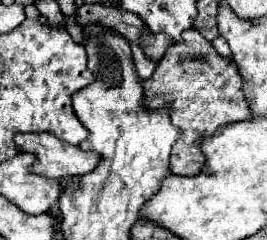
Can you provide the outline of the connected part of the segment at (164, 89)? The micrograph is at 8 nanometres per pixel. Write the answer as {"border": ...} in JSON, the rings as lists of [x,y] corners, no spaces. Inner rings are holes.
{"border":[[[192,29],[182,33],[182,43],[176,43],[166,51],[166,55],[156,65],[154,75],[142,81],[142,87],[146,107],[168,107],[172,123],[180,129],[180,137],[172,147],[170,155],[170,173],[174,175],[200,173],[204,165],[200,141],[204,139],[204,135],[212,135],[220,125],[244,121],[250,117],[250,109],[242,93],[242,79],[238,67],[222,59],[212,47],[212,43],[208,43],[200,33]]]}

